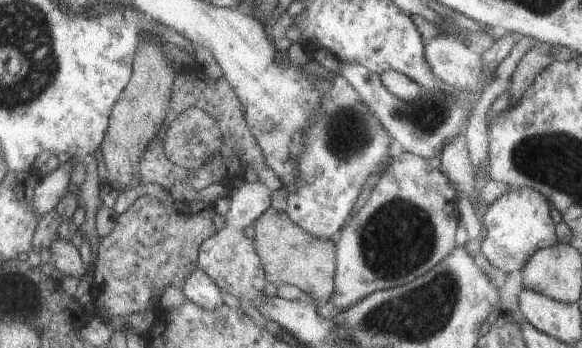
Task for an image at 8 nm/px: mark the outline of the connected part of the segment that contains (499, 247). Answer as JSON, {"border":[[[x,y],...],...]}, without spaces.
{"border":[[[509,187],[488,205],[482,216],[483,238],[479,254],[489,261],[489,265],[501,269],[507,275],[521,272],[533,251],[557,244],[554,231],[556,221],[551,218],[551,208],[549,201],[539,191],[533,191],[529,187]]]}

